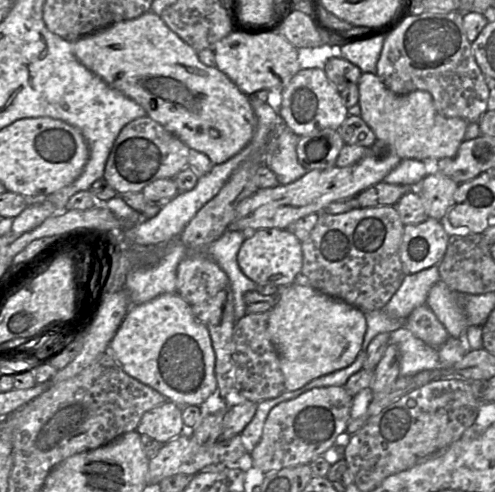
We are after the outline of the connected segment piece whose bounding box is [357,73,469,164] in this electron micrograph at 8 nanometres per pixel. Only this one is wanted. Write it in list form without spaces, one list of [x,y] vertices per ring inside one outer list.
[[[362,73],[357,85],[360,117],[372,129],[376,138],[391,145],[402,160],[416,159],[433,164],[442,158],[456,155],[469,123],[462,118],[441,115],[430,93],[417,90],[397,95],[377,75],[371,73]]]

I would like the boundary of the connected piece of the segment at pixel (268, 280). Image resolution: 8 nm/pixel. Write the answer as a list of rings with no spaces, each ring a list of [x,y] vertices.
[[[258,229],[250,232],[242,243],[237,262],[241,271],[257,285],[286,287],[294,283],[303,266],[301,241],[287,229]]]

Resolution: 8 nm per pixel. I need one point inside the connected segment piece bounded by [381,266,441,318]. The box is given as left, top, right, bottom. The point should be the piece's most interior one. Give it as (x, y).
(413, 292)

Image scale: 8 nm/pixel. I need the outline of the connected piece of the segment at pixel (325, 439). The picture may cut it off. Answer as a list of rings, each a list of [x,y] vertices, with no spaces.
[[[343,386],[316,387],[279,403],[271,409],[264,423],[260,441],[253,448],[253,465],[267,473],[309,464],[325,454],[339,435],[346,435],[353,396]]]

